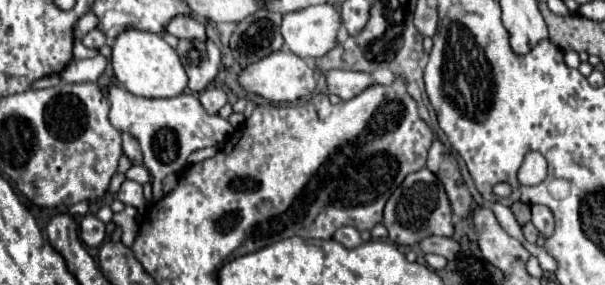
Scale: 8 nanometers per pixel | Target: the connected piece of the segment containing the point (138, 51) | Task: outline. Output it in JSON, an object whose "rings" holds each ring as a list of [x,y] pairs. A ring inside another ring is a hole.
{"rings":[[[142,30],[122,32],[112,46],[112,70],[116,80],[132,94],[144,98],[172,98],[186,90],[188,78],[178,60],[178,54],[158,34],[146,34]]]}

